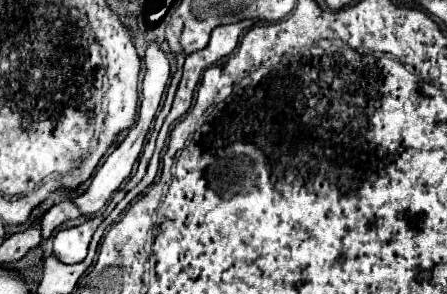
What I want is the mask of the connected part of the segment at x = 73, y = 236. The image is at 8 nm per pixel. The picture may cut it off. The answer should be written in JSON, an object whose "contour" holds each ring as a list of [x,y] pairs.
{"contour":[[[96,215],[84,224],[70,228],[70,230],[60,230],[54,236],[54,256],[64,262],[64,264],[76,264],[86,258],[88,244],[92,234],[96,232],[98,226],[108,215]]]}

